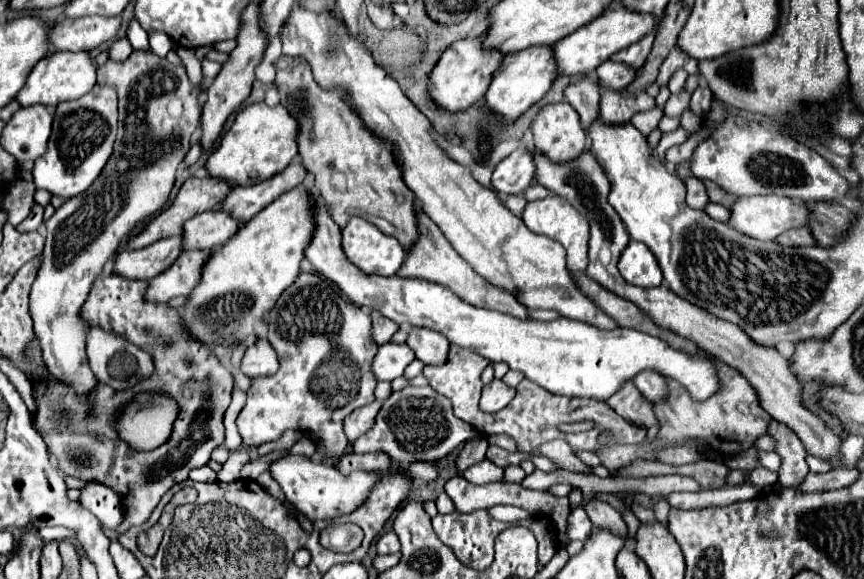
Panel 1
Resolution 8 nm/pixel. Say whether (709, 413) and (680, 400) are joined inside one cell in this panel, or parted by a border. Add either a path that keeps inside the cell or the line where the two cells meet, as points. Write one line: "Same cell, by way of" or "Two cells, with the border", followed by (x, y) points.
Same cell, by way of (694, 406)

